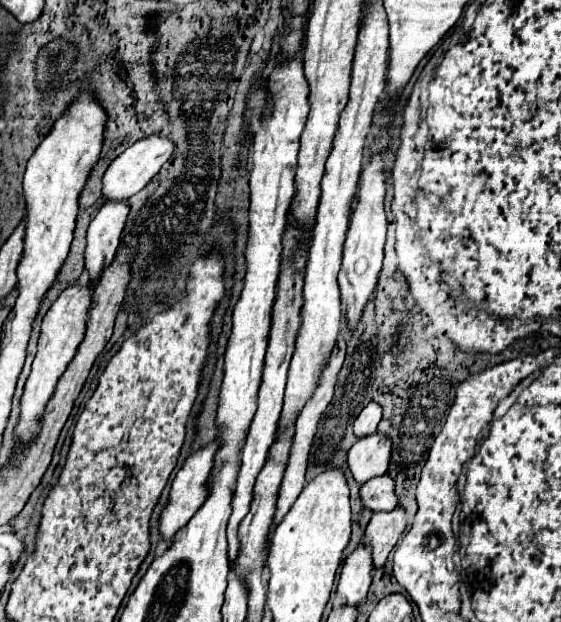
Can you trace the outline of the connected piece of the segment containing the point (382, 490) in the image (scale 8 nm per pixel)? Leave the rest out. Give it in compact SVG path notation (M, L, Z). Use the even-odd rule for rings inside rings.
M388 474L378 476L362 484L360 488L362 504L372 512L386 512L398 506L398 498L394 494L394 482Z

